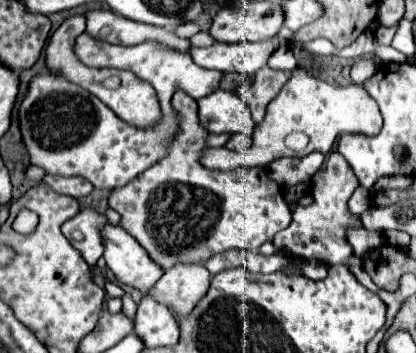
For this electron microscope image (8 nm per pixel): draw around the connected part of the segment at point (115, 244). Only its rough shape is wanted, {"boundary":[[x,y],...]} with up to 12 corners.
{"boundary":[[120,224],[101,235],[118,282],[146,294],[162,274]]}

